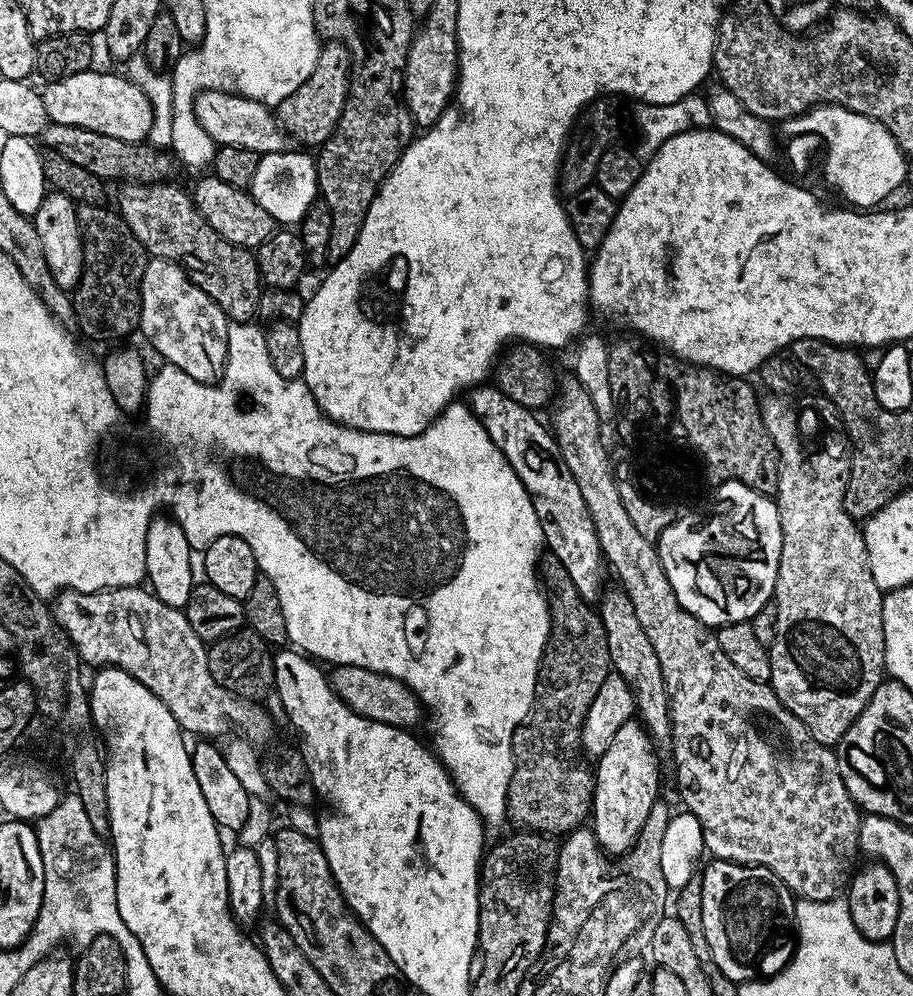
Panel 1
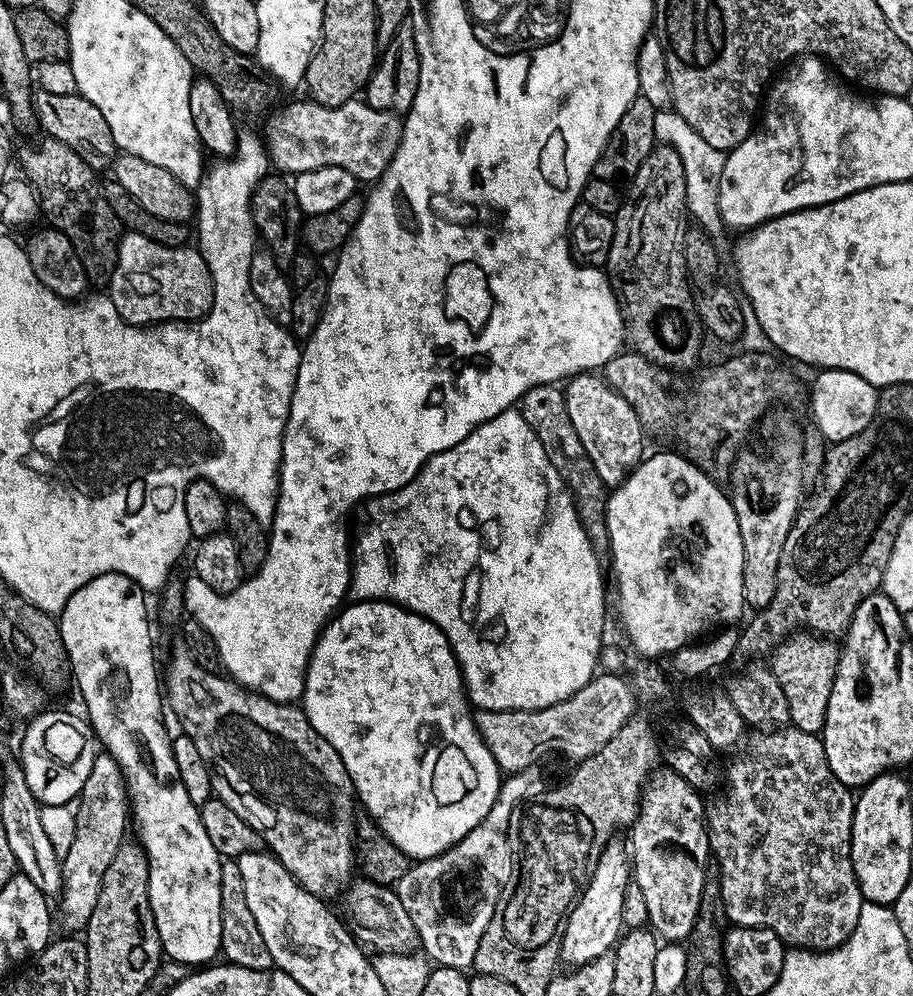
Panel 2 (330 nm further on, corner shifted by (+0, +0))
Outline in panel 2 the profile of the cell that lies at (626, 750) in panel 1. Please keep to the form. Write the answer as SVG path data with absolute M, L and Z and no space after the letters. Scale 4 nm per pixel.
M601 866L592 875L592 881L580 896L580 901L572 907L572 912L568 915L568 925L563 935L560 936L560 960L568 963L568 966L579 966L588 964L598 956L602 956L613 951L614 945L621 939L622 927L620 923L624 920L624 891L630 888L630 872L627 867L607 868Z

